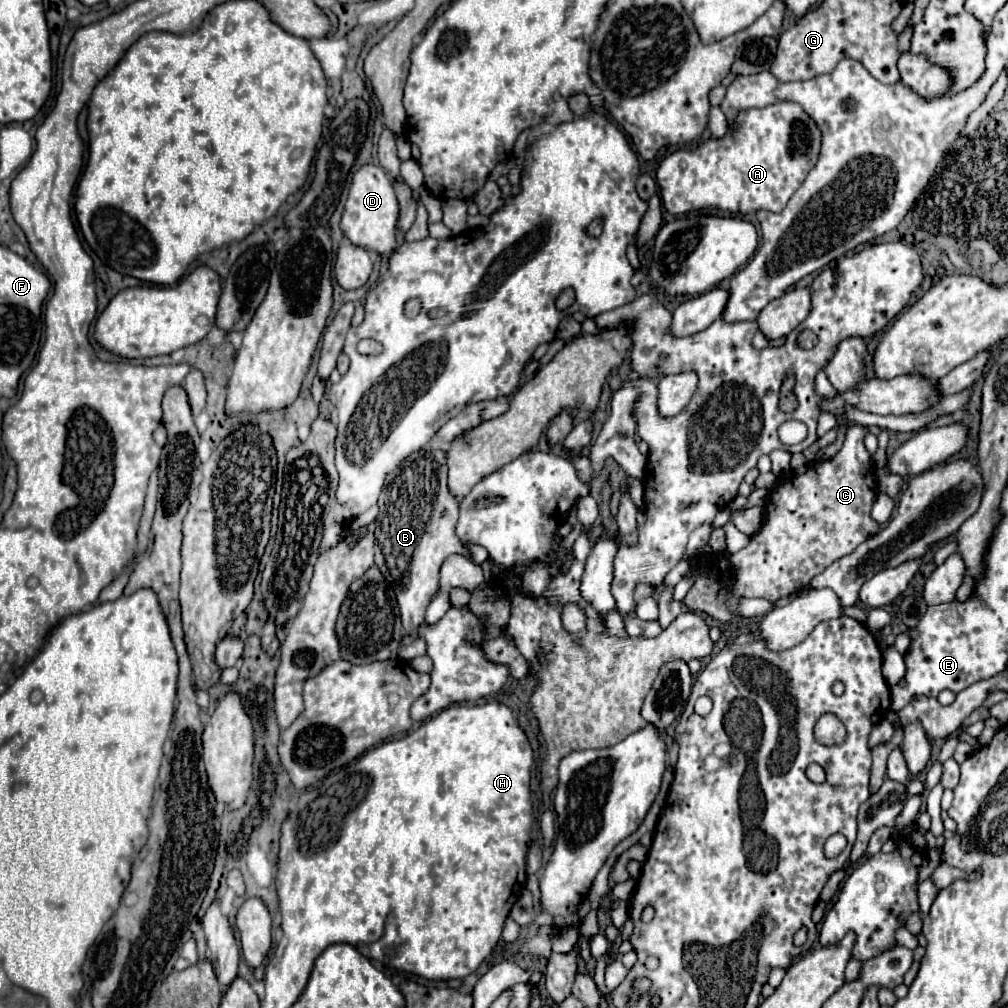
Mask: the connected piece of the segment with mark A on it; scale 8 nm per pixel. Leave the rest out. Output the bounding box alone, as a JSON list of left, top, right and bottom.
[658,102,820,214]

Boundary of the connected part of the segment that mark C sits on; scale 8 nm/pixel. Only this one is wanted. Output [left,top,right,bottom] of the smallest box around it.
[684,424,878,622]

